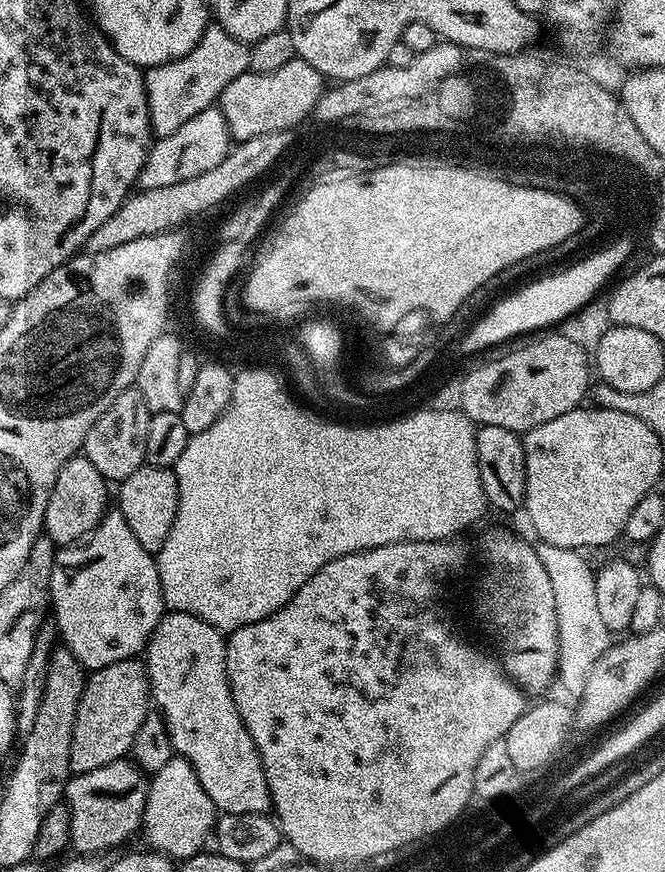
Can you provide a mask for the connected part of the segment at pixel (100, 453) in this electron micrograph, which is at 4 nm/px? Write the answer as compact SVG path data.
M133 386L118 394L110 410L106 410L106 414L102 414L98 422L94 422L94 426L84 439L82 455L104 475L105 480L109 482L124 480L145 463L146 426L149 415L142 394Z

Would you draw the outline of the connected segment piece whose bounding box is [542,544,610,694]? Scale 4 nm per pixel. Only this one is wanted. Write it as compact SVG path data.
M544 544L542 555L546 574L550 574L550 583L554 586L554 610L558 614L558 684L572 694L579 694L586 686L594 662L598 662L610 646L610 633L606 622L602 622L594 591L596 572L575 548Z

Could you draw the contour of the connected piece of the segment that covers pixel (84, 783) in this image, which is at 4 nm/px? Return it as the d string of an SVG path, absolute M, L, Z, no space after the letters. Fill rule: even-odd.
M131 759L69 775L63 803L70 810L70 844L80 854L108 854L141 831L149 777Z

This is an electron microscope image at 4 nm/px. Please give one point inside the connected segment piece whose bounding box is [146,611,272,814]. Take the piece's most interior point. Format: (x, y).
(187, 677)

